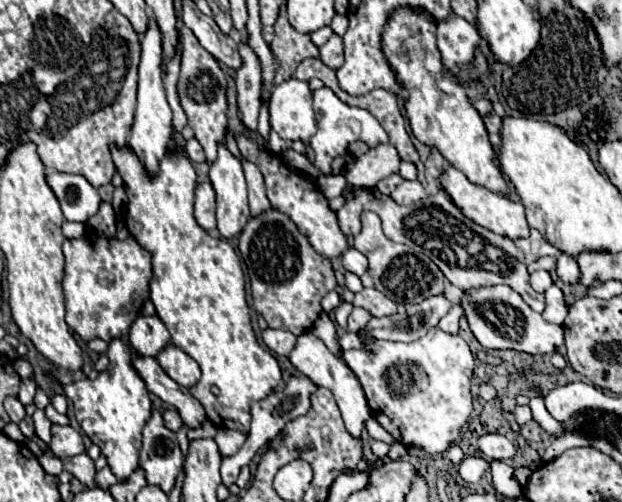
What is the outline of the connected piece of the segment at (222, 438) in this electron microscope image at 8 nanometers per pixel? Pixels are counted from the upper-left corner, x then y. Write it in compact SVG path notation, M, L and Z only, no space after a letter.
M220 428L218 434L214 436L214 440L216 440L222 456L234 456L234 454L240 450L240 446L244 444L246 436L244 436L244 432L240 432L240 430Z

